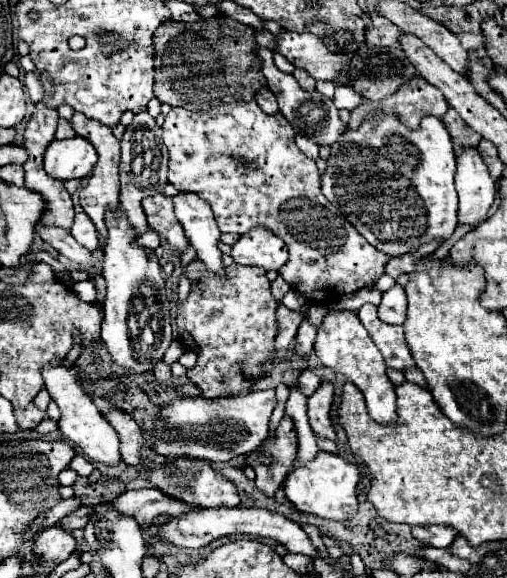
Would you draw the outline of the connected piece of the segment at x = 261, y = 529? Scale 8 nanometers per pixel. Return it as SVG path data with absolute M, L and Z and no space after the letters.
M200 508L196 512L186 514L184 518L172 518L170 522L164 522L158 530L158 536L166 538L168 542L182 546L182 548L202 548L210 544L212 540L220 536L230 536L230 534L246 534L246 536L260 536L260 538L270 538L282 544L290 554L304 554L308 558L316 558L318 550L308 538L308 534L290 518L284 514L266 510L266 508Z

